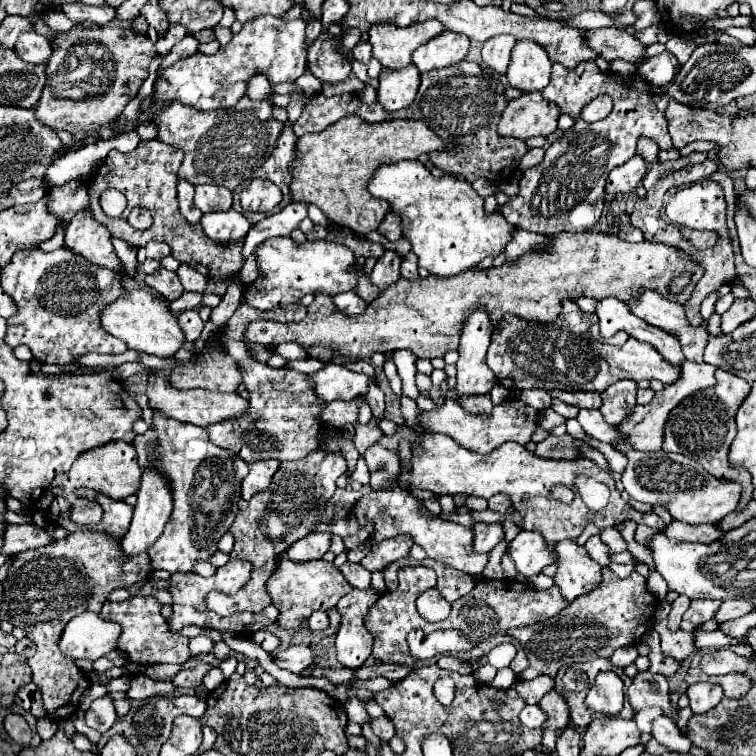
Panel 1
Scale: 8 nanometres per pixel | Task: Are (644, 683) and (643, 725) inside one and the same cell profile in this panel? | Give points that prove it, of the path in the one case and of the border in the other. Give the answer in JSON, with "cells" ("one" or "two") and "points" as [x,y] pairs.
{"cells":"two","points":[[636,713],[650,707],[661,707],[662,709],[664,709],[664,715]]}

